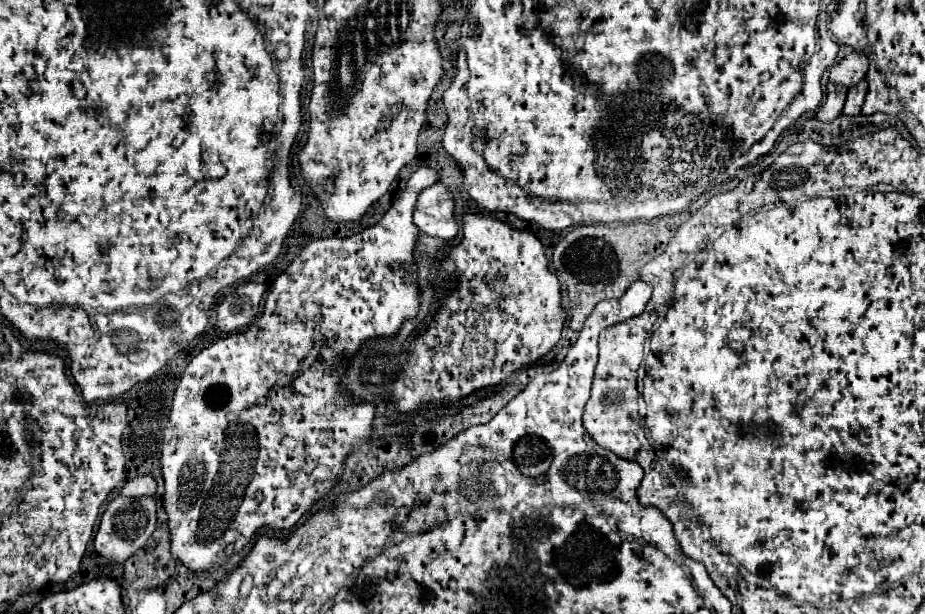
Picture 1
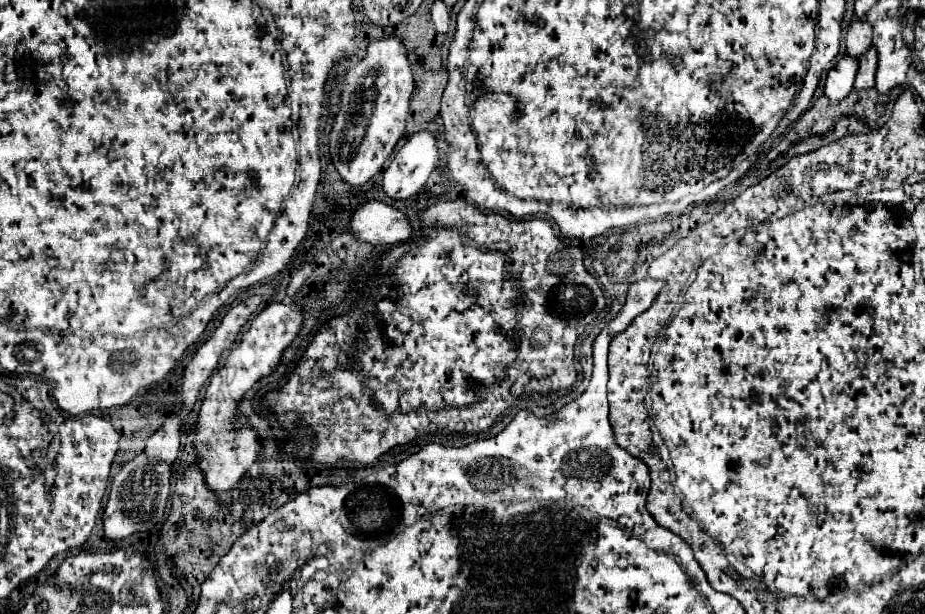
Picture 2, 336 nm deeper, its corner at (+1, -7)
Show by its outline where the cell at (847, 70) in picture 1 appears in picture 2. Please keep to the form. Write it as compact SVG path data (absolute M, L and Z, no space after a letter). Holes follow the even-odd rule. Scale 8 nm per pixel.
M853 21L847 35L845 35L845 47L847 47L847 55L859 59L861 55L867 53L867 49L871 47L871 37L873 37L873 29L869 23L865 21Z

